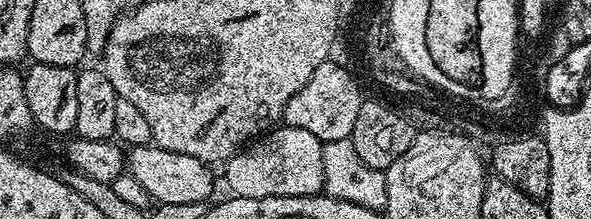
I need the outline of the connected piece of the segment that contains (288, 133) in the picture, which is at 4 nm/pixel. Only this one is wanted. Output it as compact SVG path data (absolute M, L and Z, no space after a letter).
M298 127L273 128L229 157L223 166L228 193L246 199L267 197L315 197L324 188L322 143L310 131Z

